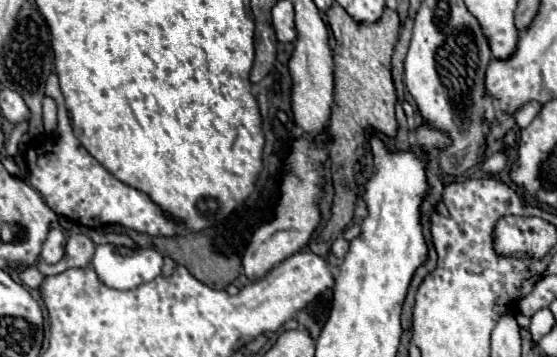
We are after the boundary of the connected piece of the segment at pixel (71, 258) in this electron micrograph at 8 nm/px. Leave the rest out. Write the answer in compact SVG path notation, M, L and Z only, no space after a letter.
M72 234L66 242L66 254L60 262L56 264L46 264L46 262L38 262L38 270L44 274L44 276L54 276L54 274L60 274L64 272L66 268L84 268L90 264L92 256L94 256L94 242L84 236L84 234Z

